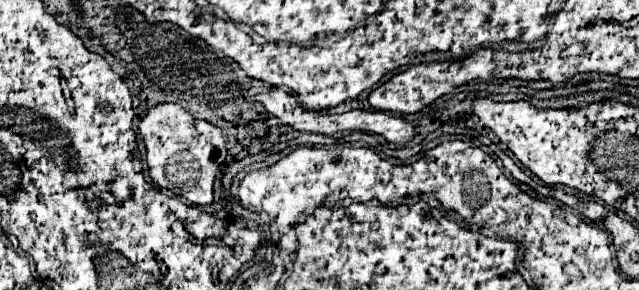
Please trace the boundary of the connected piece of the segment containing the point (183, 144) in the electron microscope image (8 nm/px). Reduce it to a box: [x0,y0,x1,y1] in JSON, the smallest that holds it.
[140,104,226,204]

